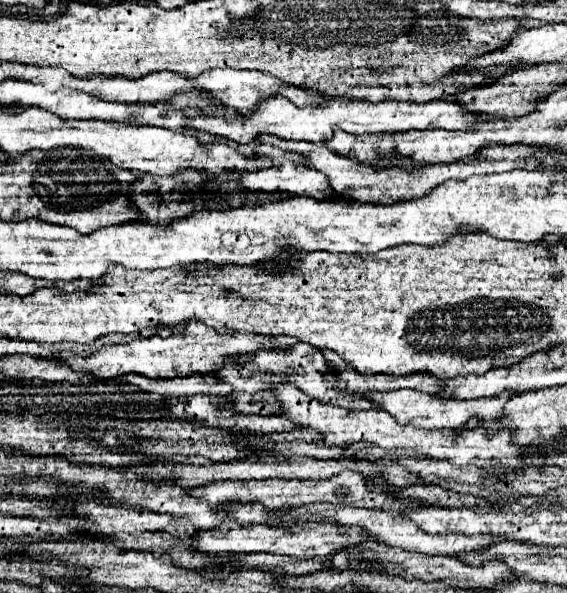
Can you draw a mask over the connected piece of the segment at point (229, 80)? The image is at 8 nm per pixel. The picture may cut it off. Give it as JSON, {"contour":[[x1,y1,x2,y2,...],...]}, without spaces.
{"contour":[[226,68,226,70,206,70,206,74,194,78,194,80,192,80,192,88,190,88,186,94,178,94,178,96,172,98,172,106,174,106,176,110,204,108,204,106,208,104,208,100,204,100,204,98,200,96,200,92,210,92,214,102,222,102,224,106,232,106,232,108,236,108,236,110,242,112,242,114,254,112,254,110,258,108,258,102,262,102,262,98,270,98,270,96,274,96,274,94,286,96,286,98,292,100,296,106,308,106,308,104,322,102,322,96,318,96,318,94,308,94,306,90,296,88,296,86,288,86,288,84,280,82,278,78,268,76,268,74,264,74,264,72]]}

